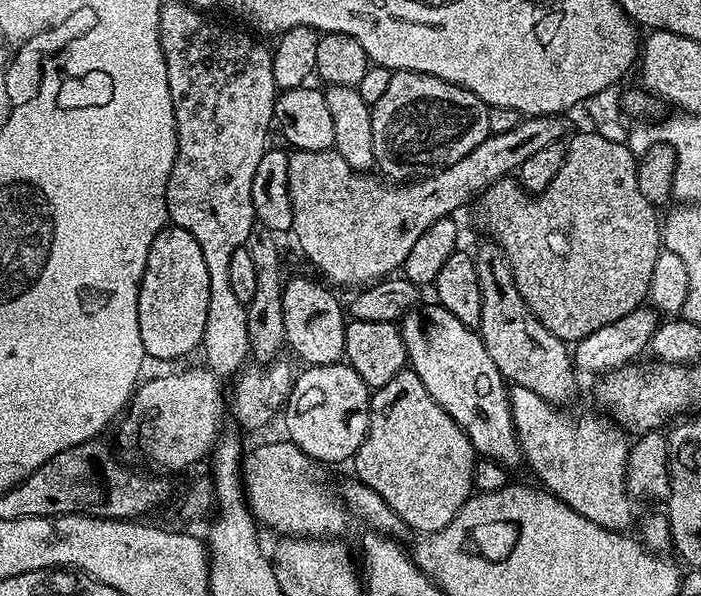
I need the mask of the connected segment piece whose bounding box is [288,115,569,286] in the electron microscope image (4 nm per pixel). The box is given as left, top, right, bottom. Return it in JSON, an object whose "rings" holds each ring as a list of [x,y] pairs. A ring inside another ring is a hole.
{"rings":[[[563,115],[524,118],[512,130],[489,134],[466,158],[458,158],[458,162],[415,182],[385,182],[375,180],[372,174],[361,175],[335,150],[293,151],[288,157],[290,202],[294,206],[291,235],[296,236],[305,258],[325,281],[333,280],[328,281],[333,285],[375,284],[395,273],[395,268],[403,269],[414,242],[434,222],[451,217],[494,182],[511,177],[542,146],[563,141],[569,135],[564,119]]]}

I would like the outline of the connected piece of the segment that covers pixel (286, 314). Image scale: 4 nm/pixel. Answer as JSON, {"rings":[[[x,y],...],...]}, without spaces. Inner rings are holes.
{"rings":[[[296,276],[284,284],[282,294],[282,322],[286,322],[284,339],[287,347],[305,365],[326,366],[339,364],[344,360],[344,325],[346,323],[346,308],[340,305],[340,300],[331,292],[331,287],[325,286],[319,279],[311,280],[308,276]]]}

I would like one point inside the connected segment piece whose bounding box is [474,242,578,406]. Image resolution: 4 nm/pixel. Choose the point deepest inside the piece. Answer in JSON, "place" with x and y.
{"place":[527,355]}

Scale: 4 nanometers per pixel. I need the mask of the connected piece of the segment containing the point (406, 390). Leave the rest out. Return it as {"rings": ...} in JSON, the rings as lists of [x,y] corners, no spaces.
{"rings":[[[405,370],[394,374],[386,386],[375,389],[371,393],[368,405],[368,436],[362,442],[362,446],[354,457],[356,464],[355,479],[360,480],[370,490],[378,490],[394,514],[402,518],[402,522],[413,533],[423,534],[425,532],[437,532],[446,527],[458,514],[460,507],[473,495],[472,475],[476,472],[478,453],[472,447],[470,438],[430,398],[430,390],[422,386],[422,378],[411,370]]]}

